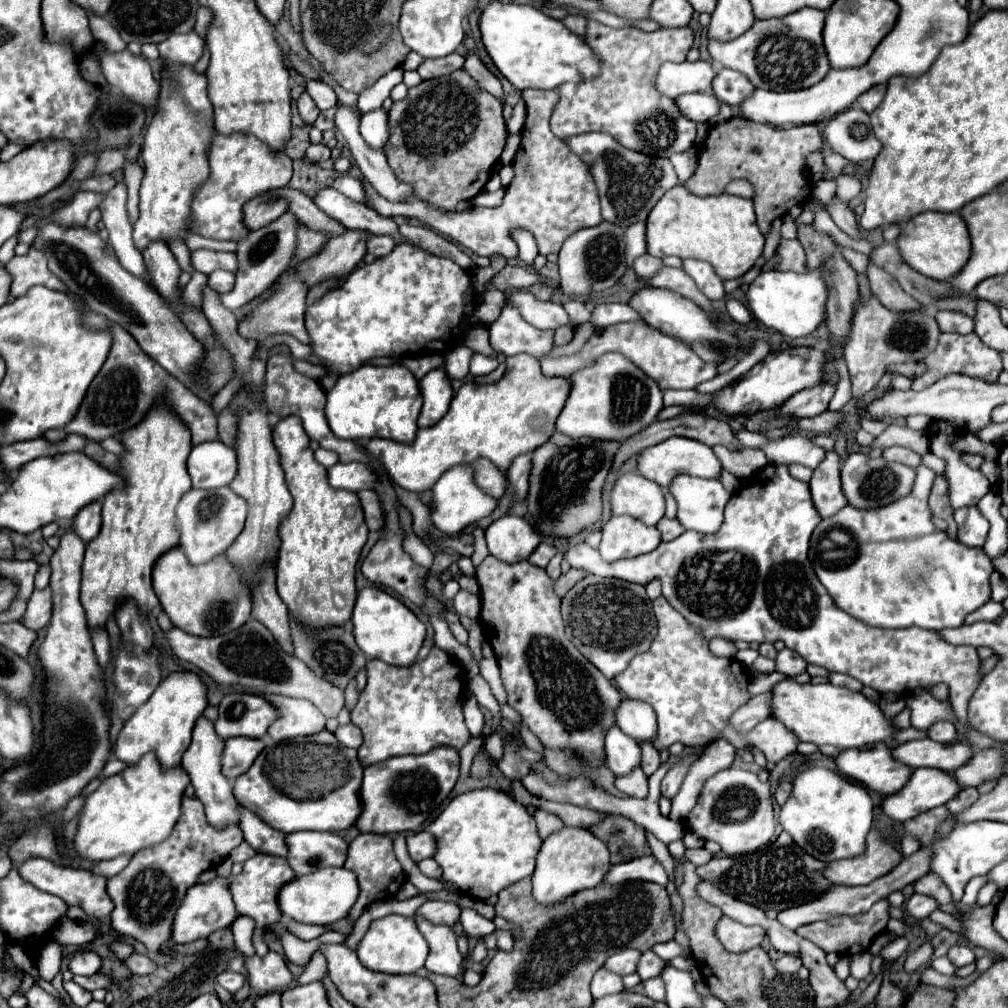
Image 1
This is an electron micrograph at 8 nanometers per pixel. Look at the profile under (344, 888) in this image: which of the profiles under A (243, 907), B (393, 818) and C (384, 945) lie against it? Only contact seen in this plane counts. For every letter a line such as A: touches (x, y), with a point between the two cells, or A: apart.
A: touches (278, 895)
B: apart
C: apart

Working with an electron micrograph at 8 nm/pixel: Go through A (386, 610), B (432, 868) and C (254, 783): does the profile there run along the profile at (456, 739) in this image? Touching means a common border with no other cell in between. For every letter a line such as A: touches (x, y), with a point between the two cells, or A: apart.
A: touches (390, 663)
B: apart
C: touches (358, 759)

